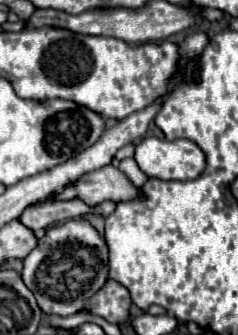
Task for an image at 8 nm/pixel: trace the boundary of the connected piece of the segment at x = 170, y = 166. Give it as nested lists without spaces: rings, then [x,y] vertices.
[[[146,137],[136,145],[134,159],[148,177],[158,177],[164,181],[196,179],[206,167],[204,151],[188,139],[166,141]]]

